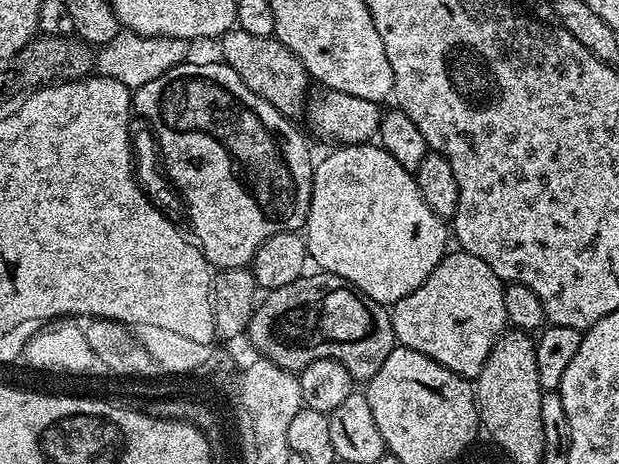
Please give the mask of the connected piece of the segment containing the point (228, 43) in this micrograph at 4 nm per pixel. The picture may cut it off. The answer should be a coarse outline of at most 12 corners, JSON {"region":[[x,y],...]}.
{"region":[[236,26],[222,63],[288,118],[304,111],[309,77],[274,36]]}

